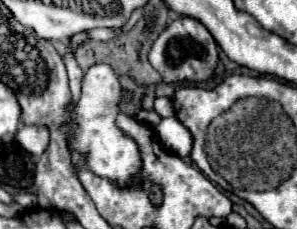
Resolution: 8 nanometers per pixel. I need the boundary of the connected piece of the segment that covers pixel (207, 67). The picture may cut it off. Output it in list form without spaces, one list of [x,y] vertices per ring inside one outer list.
[[[182,17],[170,23],[158,39],[152,43],[150,55],[148,55],[152,67],[160,73],[164,83],[202,83],[210,79],[218,67],[218,47],[210,31],[192,17]]]

